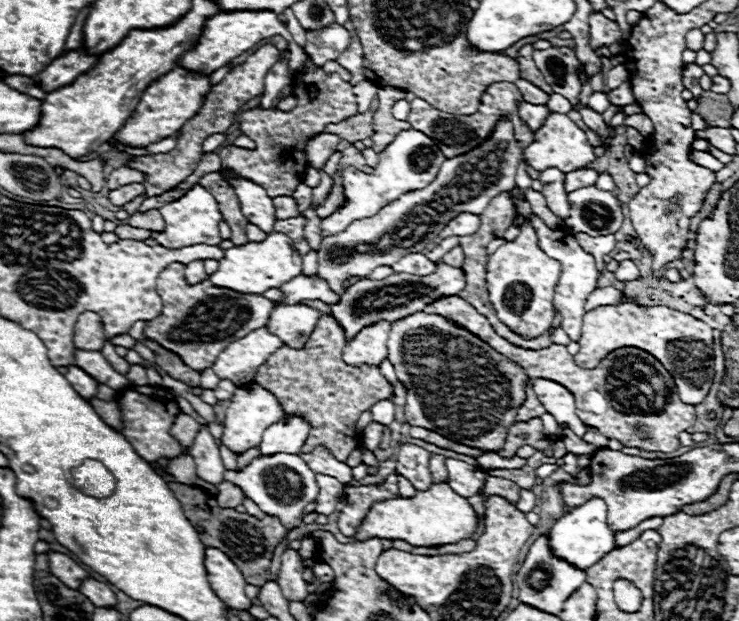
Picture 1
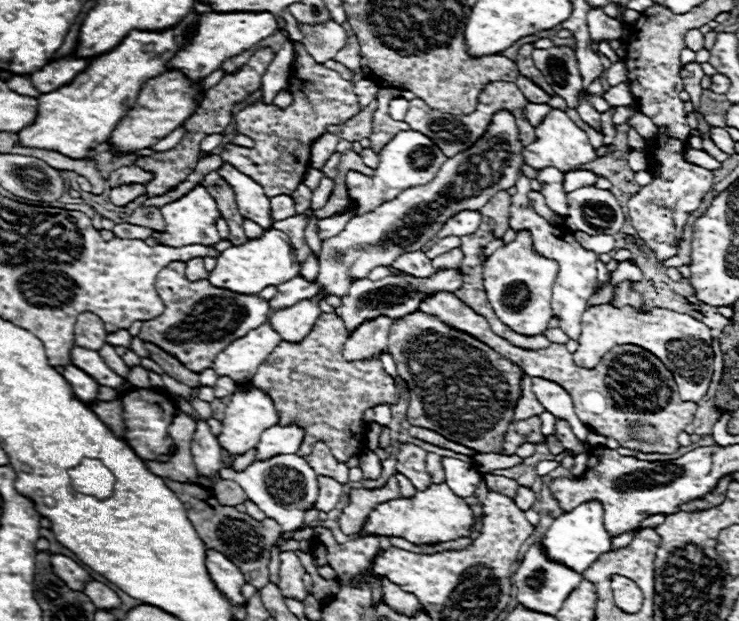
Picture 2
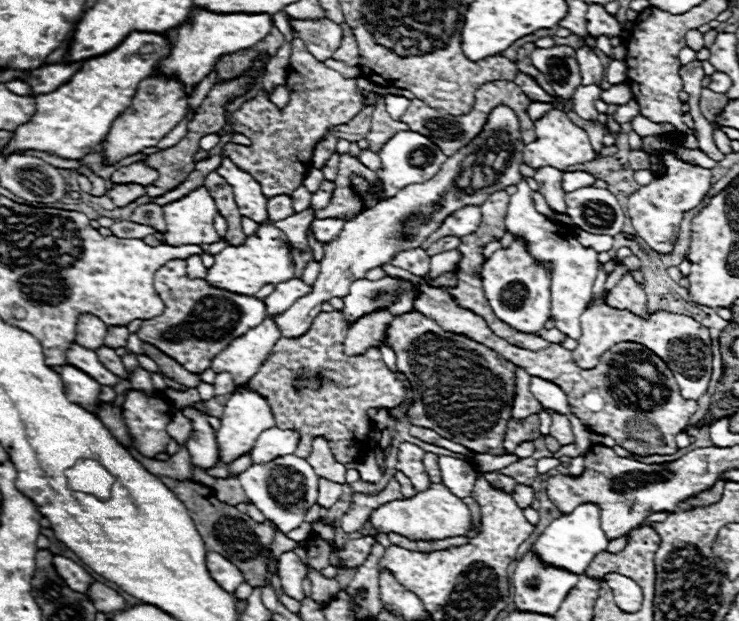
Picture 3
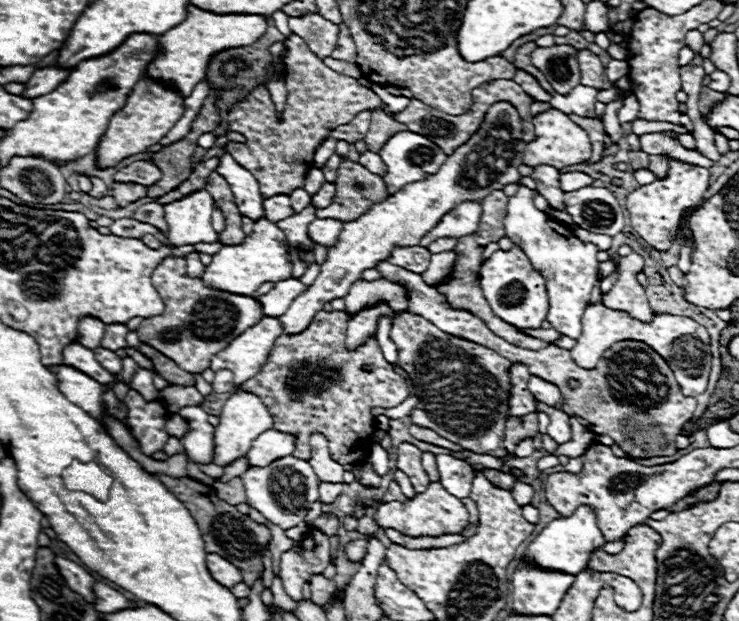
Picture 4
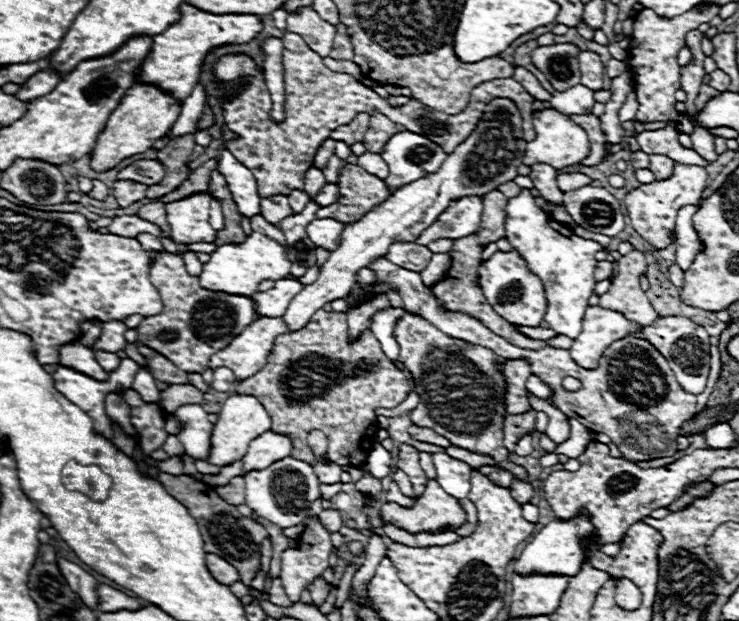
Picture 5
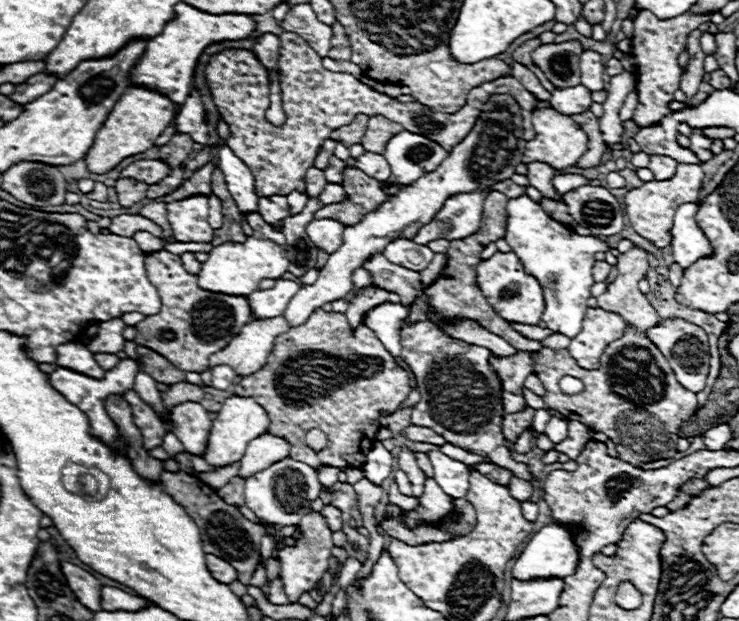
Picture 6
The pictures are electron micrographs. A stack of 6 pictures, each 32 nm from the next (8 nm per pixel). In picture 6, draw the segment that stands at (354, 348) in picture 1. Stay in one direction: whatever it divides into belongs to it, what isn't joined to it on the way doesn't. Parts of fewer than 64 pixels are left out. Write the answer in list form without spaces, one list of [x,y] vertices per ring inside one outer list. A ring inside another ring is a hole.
[[[366,286],[362,290],[358,290],[358,294],[348,302],[348,322],[352,326],[358,326],[360,324],[360,316],[364,312],[368,312],[370,308],[382,304],[388,300],[388,294],[384,288],[378,288],[378,286]]]

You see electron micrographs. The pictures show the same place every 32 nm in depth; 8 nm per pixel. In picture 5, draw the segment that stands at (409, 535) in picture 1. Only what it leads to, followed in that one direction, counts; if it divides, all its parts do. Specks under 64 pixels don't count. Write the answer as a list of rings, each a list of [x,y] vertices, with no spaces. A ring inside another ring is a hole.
[[[436,480],[426,482],[426,490],[416,498],[412,508],[402,508],[398,504],[384,504],[380,512],[384,522],[396,524],[408,532],[420,530],[456,530],[466,522],[466,514],[458,500],[446,494]]]

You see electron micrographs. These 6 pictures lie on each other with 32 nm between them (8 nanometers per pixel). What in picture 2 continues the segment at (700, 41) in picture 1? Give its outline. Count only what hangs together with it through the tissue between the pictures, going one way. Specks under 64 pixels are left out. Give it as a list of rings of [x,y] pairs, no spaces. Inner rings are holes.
[[[690,30],[686,34],[686,46],[693,51],[704,48],[704,34],[700,30]]]

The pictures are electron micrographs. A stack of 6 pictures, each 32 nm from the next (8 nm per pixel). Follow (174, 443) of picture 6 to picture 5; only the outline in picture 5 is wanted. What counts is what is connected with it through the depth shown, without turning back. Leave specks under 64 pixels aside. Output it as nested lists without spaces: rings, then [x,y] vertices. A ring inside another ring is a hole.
[[[168,434],[168,438],[164,440],[162,450],[164,450],[168,456],[178,456],[178,454],[184,454],[184,446],[180,444],[180,440],[178,440],[174,434]]]

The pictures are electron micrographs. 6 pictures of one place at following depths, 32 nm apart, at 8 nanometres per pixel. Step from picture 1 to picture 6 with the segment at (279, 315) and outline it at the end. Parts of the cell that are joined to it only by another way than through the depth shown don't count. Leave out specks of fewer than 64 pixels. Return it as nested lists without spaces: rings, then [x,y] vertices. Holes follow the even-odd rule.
[[[494,94],[488,102],[494,102],[494,110],[482,112],[476,120],[476,126],[470,130],[464,142],[456,144],[448,158],[432,170],[432,174],[424,174],[412,186],[404,186],[396,196],[390,196],[376,210],[368,212],[356,226],[344,228],[344,244],[330,254],[326,266],[320,270],[318,280],[312,286],[300,288],[290,300],[284,318],[290,326],[300,326],[308,320],[308,316],[324,306],[326,302],[334,302],[344,298],[352,290],[352,270],[360,268],[370,254],[382,252],[388,242],[398,238],[412,238],[418,228],[434,218],[434,214],[442,208],[444,200],[458,192],[470,192],[476,188],[490,186],[498,180],[506,180],[514,174],[516,164],[522,162],[524,138],[522,138],[522,114],[518,102],[510,94]]]

